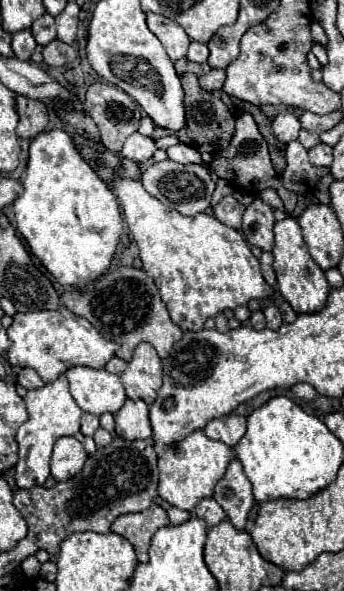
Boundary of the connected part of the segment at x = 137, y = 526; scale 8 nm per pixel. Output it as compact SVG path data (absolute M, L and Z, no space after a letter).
M152 504L148 510L136 514L122 514L112 522L112 532L124 536L136 550L138 562L148 560L148 546L154 532L162 526L168 526L166 510L158 504Z

